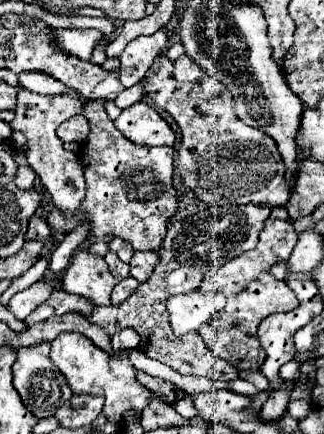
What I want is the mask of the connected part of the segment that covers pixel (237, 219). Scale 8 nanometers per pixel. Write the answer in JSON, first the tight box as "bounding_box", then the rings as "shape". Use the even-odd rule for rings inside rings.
{"bounding_box":[87,204,271,380],"shape":[[[257,204],[229,206],[229,210],[217,206],[217,208],[207,208],[181,222],[169,224],[163,240],[165,254],[159,258],[159,264],[153,270],[151,278],[139,284],[139,288],[123,304],[93,308],[93,312],[87,316],[87,322],[103,328],[109,336],[113,336],[116,330],[122,328],[135,328],[141,336],[139,350],[145,356],[171,366],[179,374],[195,374],[211,380],[235,380],[237,370],[229,362],[215,356],[205,346],[199,334],[177,338],[171,332],[165,302],[169,296],[179,294],[181,288],[197,288],[201,284],[203,274],[209,272],[211,268],[219,268],[229,260],[237,258],[239,254],[255,248],[259,240],[259,232],[263,230],[263,224],[269,218],[269,214],[271,210],[267,206],[257,206]]]}

